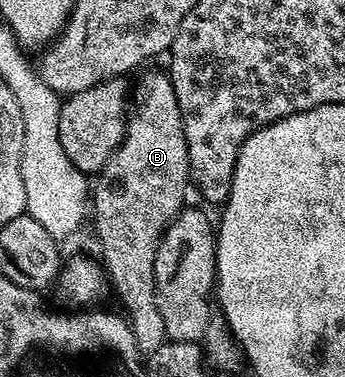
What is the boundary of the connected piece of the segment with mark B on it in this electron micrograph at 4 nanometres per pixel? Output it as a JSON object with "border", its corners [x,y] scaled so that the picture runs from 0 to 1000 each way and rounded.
{"border":[[[475,183],[432,186],[388,228],[383,220],[362,366],[275,480],[264,493],[264,589],[270,578],[281,597],[290,692],[313,756],[328,756],[342,796],[362,809],[391,912],[429,944],[484,907],[455,814],[449,668],[478,607],[539,544],[536,501],[554,493],[519,265],[507,265],[507,233]]]}

